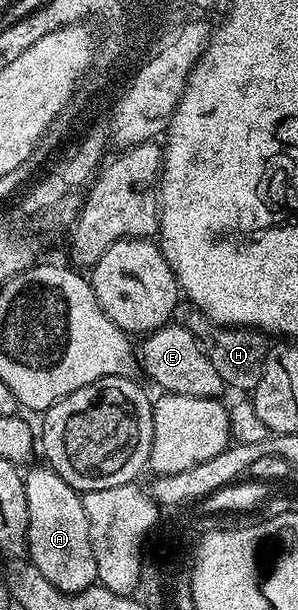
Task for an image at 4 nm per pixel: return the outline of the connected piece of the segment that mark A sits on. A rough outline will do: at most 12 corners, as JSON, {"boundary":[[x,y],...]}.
{"boundary":[[26,471],[30,563],[59,591],[98,578],[80,493]]}

